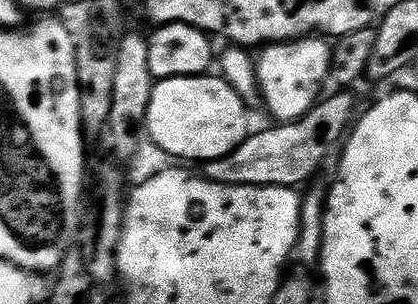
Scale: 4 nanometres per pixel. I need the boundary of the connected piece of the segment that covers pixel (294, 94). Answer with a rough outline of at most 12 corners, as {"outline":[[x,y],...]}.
{"outline":[[320,37],[265,46],[255,60],[273,120],[294,123],[329,82]]}

